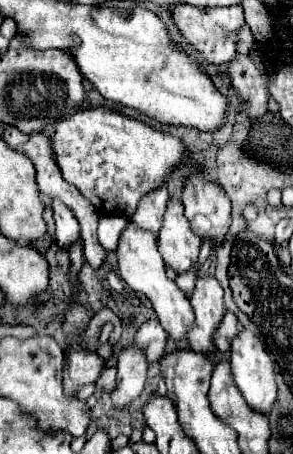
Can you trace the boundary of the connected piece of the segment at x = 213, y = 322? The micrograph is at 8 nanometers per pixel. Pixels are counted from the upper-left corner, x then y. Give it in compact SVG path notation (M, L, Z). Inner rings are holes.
M200 275L196 279L196 289L190 297L190 303L194 307L194 325L190 329L190 349L194 353L202 353L208 357L214 357L216 345L214 345L214 333L222 323L224 317L224 291L220 283L210 275Z

